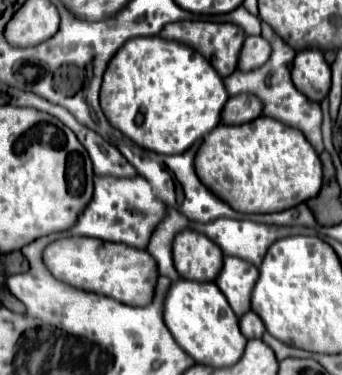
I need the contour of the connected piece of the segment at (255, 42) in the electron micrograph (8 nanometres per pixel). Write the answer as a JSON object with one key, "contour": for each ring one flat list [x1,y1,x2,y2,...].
{"contour":[[246,36,238,56,238,70,248,72,266,64,270,56,270,44,262,36]]}

